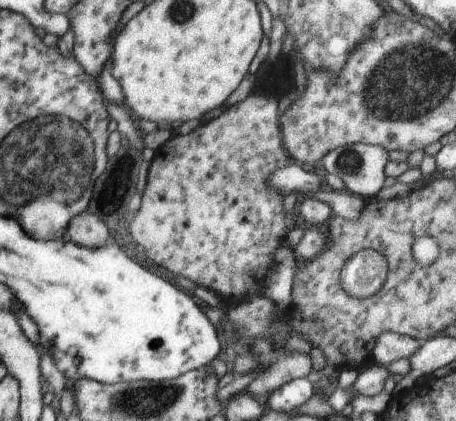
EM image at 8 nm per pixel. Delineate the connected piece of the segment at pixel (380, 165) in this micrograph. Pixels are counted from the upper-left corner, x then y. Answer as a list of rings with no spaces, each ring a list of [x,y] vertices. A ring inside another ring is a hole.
[[[345,145],[327,152],[321,163],[328,173],[342,179],[348,191],[365,199],[376,197],[384,187],[388,153],[378,145]]]

